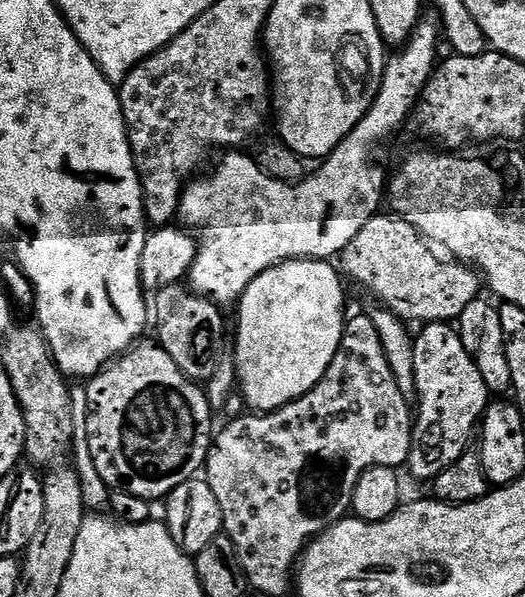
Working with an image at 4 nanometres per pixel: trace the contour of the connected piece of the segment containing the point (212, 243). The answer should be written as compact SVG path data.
M427 20L419 21L417 28L414 29L413 34L410 35L410 39L406 42L405 46L401 47L397 52L391 53L386 60L386 67L382 73L382 79L380 80L380 88L376 92L376 96L372 100L372 104L368 108L368 112L363 118L358 121L356 128L352 128L352 132L348 132L348 136L343 142L341 142L336 149L330 154L330 157L325 159L321 163L322 166L318 171L311 173L309 176L302 179L297 184L287 184L276 180L272 176L268 176L258 166L257 161L253 157L250 158L246 152L226 152L222 158L222 163L215 168L214 174L210 174L207 178L203 176L195 177L193 180L186 183L185 190L182 191L182 199L178 205L178 212L176 215L177 221L181 223L183 227L189 228L191 231L199 232L202 230L201 241L198 244L198 255L196 260L192 264L190 273L188 275L188 282L191 287L197 293L204 295L209 298L211 302L219 304L230 304L237 303L238 299L242 297L244 291L248 288L248 284L252 284L252 280L256 280L256 276L260 276L268 268L272 268L276 264L286 262L290 258L316 258L319 260L330 260L334 257L341 255L342 250L348 245L352 244L352 240L356 240L356 232L360 232L360 228L364 228L364 224L368 224L370 218L375 217L379 213L380 207L384 202L384 187L388 182L387 171L382 171L377 166L378 158L374 155L374 142L382 142L385 138L390 138L394 133L397 132L398 128L405 122L406 117L411 117L412 111L417 107L421 97L422 89L428 84L428 80L434 74L434 67L436 65L436 59L439 57L438 54L438 42L440 46L440 26L437 21L426 22Z

